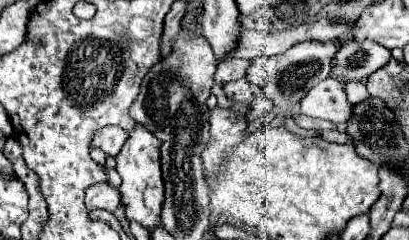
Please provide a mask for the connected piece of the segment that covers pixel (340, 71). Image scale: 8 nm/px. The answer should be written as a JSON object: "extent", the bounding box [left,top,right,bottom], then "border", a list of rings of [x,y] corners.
{"extent":[331,42,391,84],"border":[[[353,42],[349,46],[341,46],[335,58],[337,66],[333,68],[331,76],[341,84],[347,84],[371,76],[375,70],[385,66],[391,60],[391,52],[375,42],[363,42],[361,46]]]}

